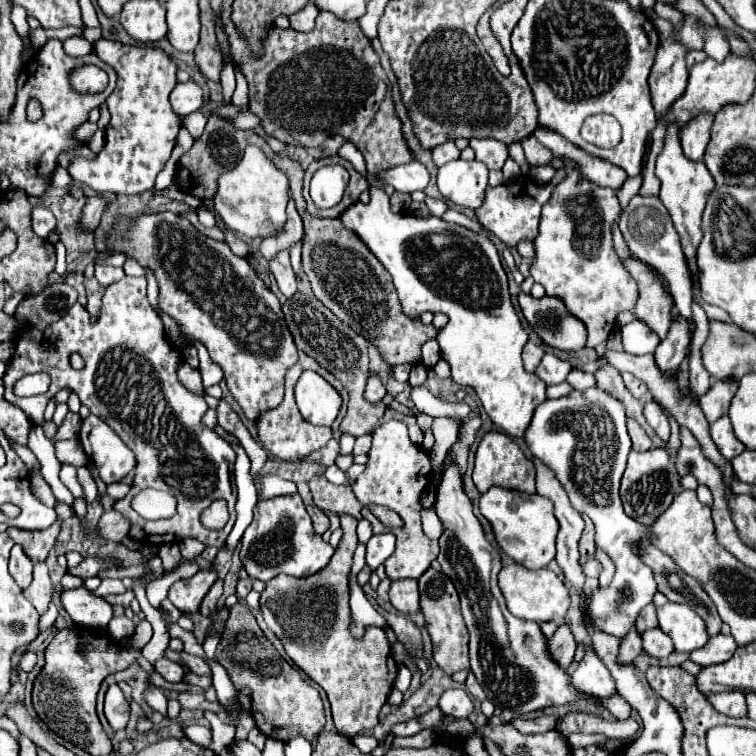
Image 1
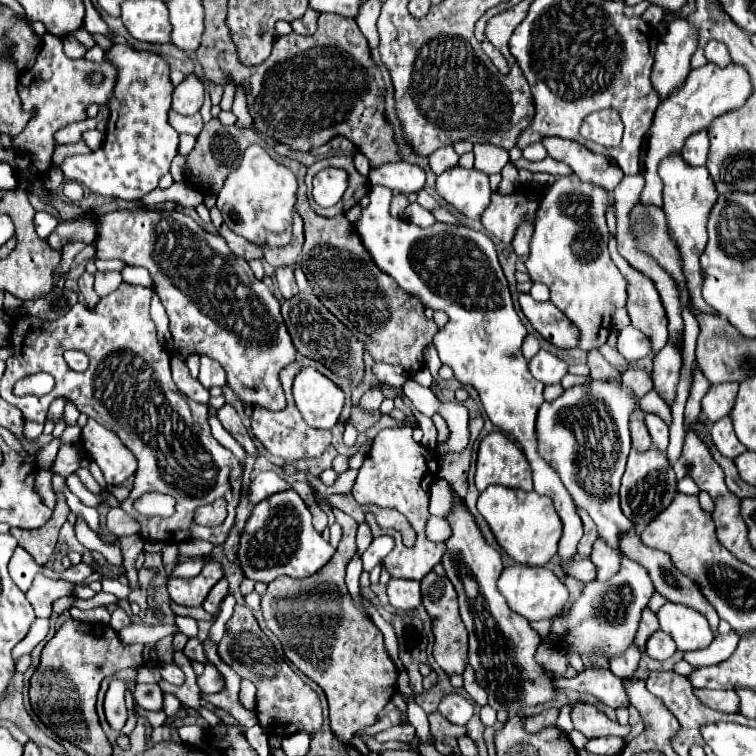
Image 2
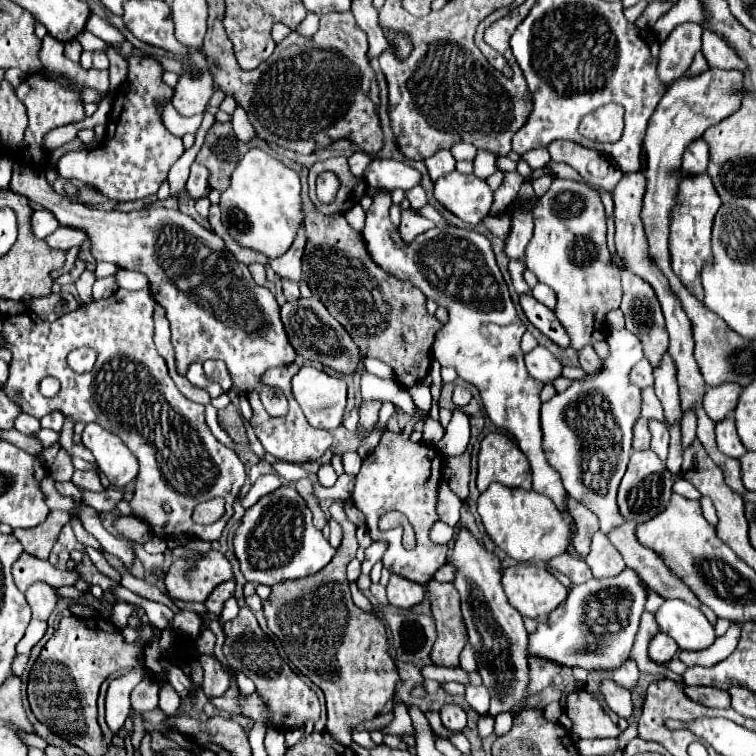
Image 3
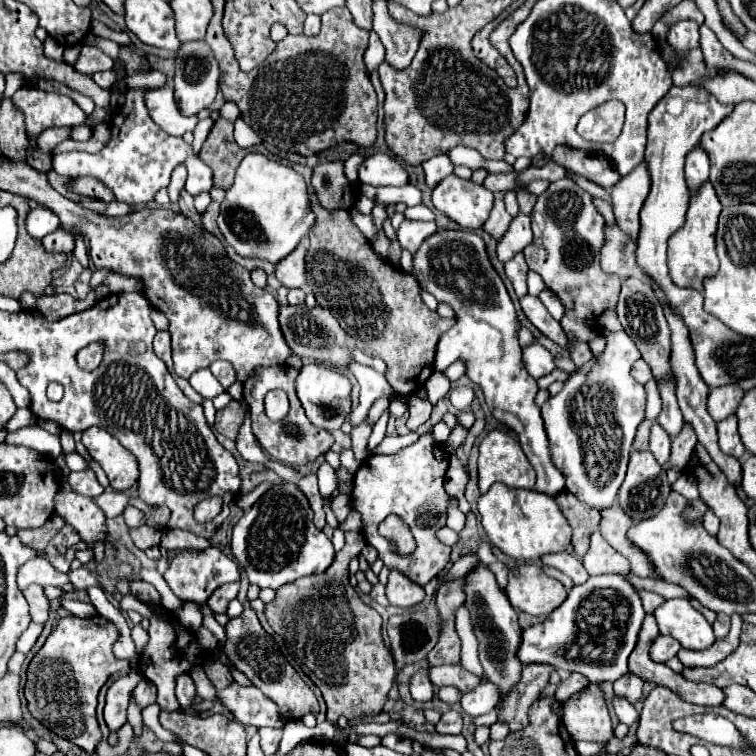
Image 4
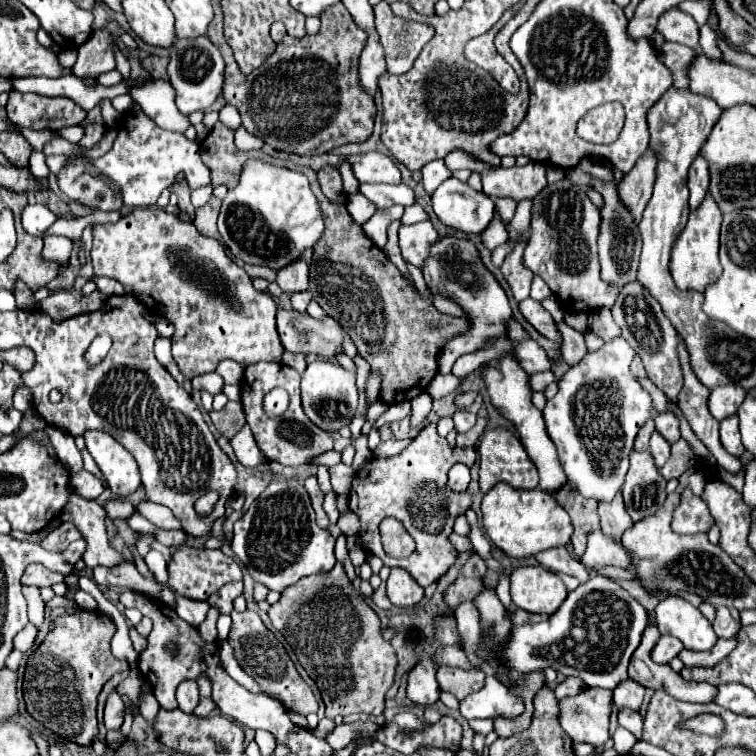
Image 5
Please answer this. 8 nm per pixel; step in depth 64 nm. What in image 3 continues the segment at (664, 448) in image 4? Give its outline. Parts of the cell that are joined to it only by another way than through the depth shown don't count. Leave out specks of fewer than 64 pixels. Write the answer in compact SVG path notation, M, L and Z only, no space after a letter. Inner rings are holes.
M650 420L648 426L650 426L650 432L652 432L652 450L662 460L666 460L666 454L668 454L668 426L664 422L658 422L658 420Z

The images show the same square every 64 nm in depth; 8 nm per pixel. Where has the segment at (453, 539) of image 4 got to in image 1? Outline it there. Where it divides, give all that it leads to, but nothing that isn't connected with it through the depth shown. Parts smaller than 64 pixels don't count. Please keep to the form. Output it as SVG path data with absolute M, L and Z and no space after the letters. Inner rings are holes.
M422 510L422 526L428 538L438 538L442 534L442 524L434 510Z

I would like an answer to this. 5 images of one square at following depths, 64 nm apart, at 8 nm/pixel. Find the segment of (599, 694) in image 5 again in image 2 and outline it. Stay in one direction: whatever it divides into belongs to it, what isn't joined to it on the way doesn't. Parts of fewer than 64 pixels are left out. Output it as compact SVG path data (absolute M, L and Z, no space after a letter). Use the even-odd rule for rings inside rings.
M574 704L570 716L574 722L574 730L580 730L588 738L600 738L600 736L626 738L630 734L628 724L622 726L618 722L612 722L606 714L602 714L598 708L588 704Z

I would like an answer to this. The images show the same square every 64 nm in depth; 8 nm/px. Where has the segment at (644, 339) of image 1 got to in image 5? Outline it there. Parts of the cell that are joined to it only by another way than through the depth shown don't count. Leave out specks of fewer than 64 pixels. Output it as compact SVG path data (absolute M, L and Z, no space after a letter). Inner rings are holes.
M622 336L614 338L612 342L606 342L598 352L586 354L580 364L572 366L560 378L558 394L552 400L548 400L544 406L546 430L552 442L556 444L560 464L566 472L570 486L574 486L582 496L594 498L598 502L612 500L616 492L620 492L624 484L624 476L628 472L628 456L632 452L634 438L640 426L648 418L656 416L656 412L652 410L650 394L630 374L630 362L634 360L634 356L636 356L636 350Z

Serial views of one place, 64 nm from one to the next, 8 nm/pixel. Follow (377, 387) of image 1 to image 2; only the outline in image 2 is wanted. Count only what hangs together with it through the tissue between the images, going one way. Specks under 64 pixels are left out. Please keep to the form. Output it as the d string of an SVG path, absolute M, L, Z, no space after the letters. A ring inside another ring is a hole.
M370 388L370 390L366 390L366 392L362 394L360 404L362 404L362 408L366 408L366 410L368 410L368 408L370 408L370 410L376 410L376 408L380 408L382 400L384 400L382 390L380 390L380 388Z

